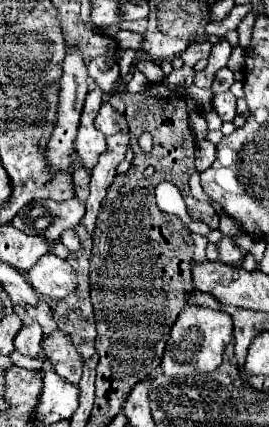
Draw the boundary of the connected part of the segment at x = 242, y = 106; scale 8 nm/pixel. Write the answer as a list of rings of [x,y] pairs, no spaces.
[[[237,99],[237,115],[235,115],[235,127],[243,127],[243,123],[249,117],[249,107],[245,103],[245,99]]]

